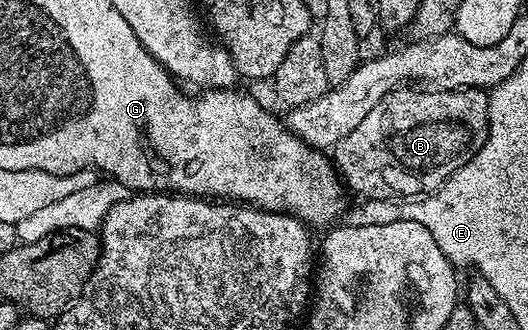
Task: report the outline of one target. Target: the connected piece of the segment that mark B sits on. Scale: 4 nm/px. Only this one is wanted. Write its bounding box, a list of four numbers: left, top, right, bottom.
[333,84,488,200]

